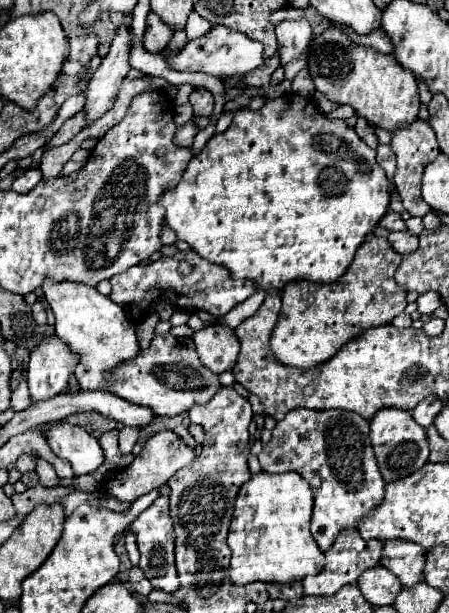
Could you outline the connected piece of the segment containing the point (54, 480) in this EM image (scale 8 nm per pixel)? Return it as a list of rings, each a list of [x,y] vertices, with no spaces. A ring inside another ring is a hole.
[[[42,458],[37,459],[36,472],[39,476],[39,483],[47,488],[59,486],[59,478],[53,469],[53,466],[50,465],[47,461]]]

